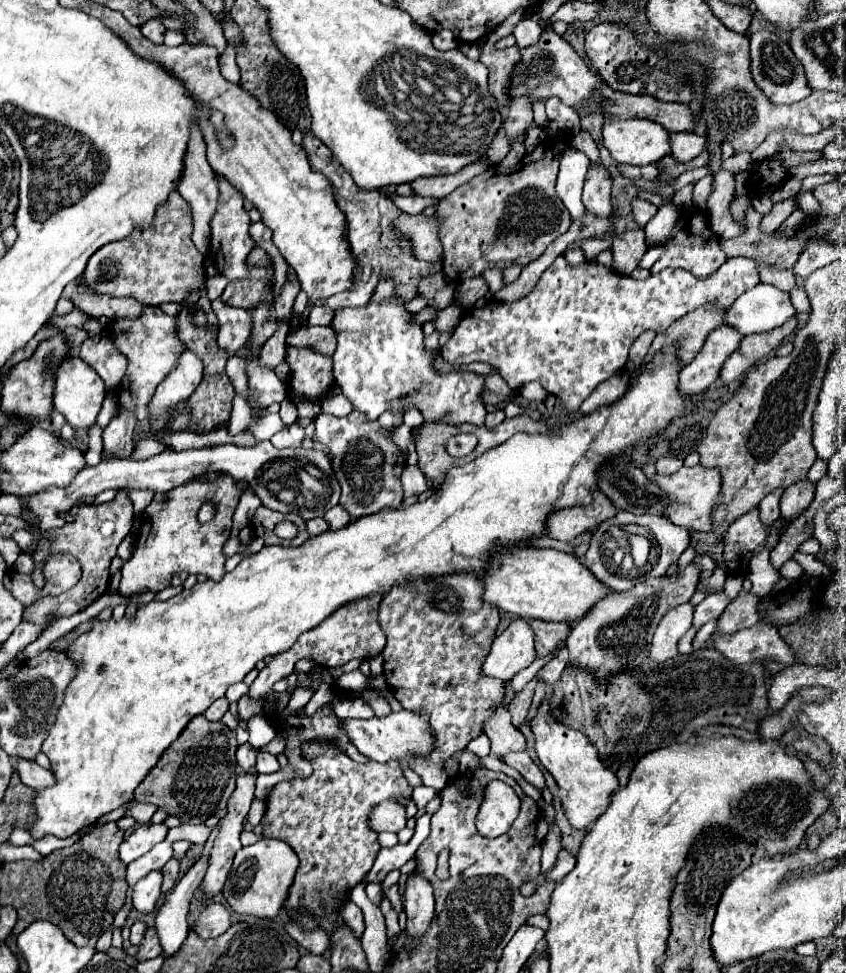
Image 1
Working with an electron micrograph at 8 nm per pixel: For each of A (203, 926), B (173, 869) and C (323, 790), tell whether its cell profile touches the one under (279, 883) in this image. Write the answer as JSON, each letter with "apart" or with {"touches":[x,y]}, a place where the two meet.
{"A":{"touches":[227,906]},"B":"apart","C":{"touches":[297,857]}}

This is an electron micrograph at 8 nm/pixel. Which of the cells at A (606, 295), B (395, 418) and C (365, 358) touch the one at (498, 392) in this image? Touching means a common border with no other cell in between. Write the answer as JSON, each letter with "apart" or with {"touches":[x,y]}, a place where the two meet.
{"A":{"touches":[506,382]},"B":"apart","C":{"touches":[483,390]}}

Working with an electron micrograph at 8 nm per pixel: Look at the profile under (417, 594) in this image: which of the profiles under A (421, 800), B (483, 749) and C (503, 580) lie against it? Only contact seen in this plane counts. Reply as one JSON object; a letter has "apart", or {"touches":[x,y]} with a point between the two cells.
{"A":{"touches":[432,787]},"B":{"touches":[472,739]},"C":{"touches":[488,601]}}

